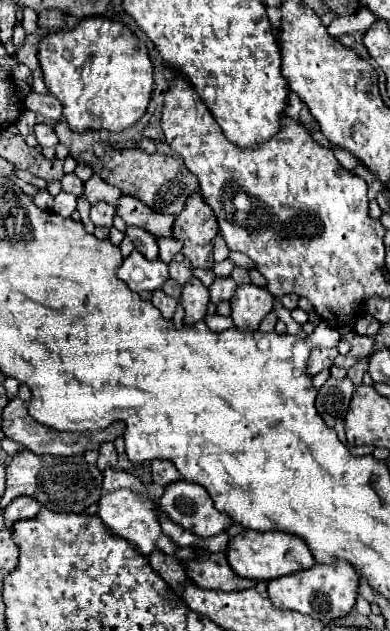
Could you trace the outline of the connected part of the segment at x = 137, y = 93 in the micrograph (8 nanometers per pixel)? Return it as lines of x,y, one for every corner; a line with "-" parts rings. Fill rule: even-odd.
111,17
81,19
73,29
45,35
37,45
37,59
51,95
63,105
63,119
73,131
123,131
137,123
153,91
153,63
145,41
127,25

